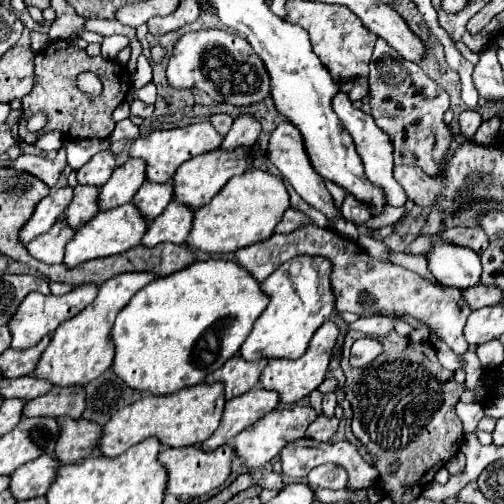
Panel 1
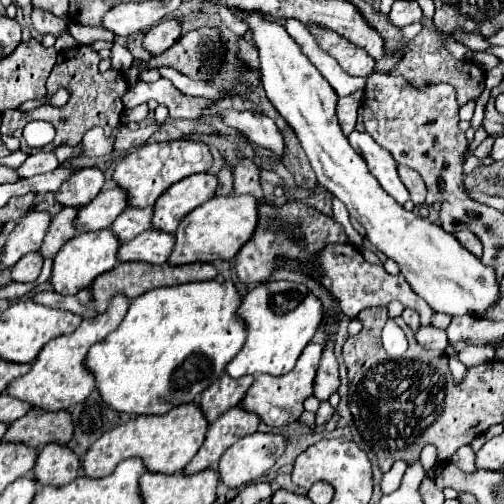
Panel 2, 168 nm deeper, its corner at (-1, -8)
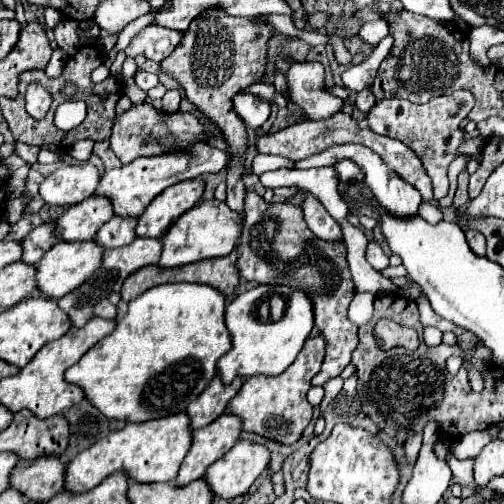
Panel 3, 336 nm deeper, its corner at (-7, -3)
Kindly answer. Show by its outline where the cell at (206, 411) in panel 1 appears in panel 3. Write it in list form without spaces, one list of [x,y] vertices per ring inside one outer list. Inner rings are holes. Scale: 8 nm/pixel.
[[[176,413],[170,417],[154,419],[148,423],[128,423],[120,431],[108,433],[92,447],[78,453],[64,473],[64,489],[70,493],[84,493],[104,481],[116,471],[128,473],[136,483],[172,483],[178,475],[178,467],[192,443],[192,431],[188,431],[188,417]]]

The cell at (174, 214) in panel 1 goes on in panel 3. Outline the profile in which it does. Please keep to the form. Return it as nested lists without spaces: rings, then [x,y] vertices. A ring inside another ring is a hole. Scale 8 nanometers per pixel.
[[[134,239],[130,245],[118,247],[118,249],[108,249],[102,255],[102,265],[74,291],[70,291],[68,295],[64,295],[62,299],[58,299],[58,307],[70,317],[74,327],[84,327],[84,323],[88,323],[94,317],[94,305],[108,299],[112,293],[118,293],[122,283],[126,281],[126,277],[130,277],[134,271],[146,267],[146,265],[156,265],[160,259],[160,239]]]

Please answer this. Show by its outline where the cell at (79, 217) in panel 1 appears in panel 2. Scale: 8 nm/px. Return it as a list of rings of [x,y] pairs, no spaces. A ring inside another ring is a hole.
[[[62,208],[54,218],[52,218],[52,224],[50,224],[50,232],[40,248],[40,254],[44,258],[54,258],[56,252],[76,236],[76,218],[78,218],[78,210],[80,208]]]

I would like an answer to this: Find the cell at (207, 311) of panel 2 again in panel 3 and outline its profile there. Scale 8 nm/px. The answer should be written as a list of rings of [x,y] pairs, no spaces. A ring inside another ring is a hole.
[[[168,283],[152,287],[152,291],[128,303],[128,313],[118,319],[116,329],[100,339],[78,363],[68,367],[64,379],[82,387],[88,403],[108,419],[142,423],[182,413],[216,375],[216,359],[232,347],[228,331],[224,331],[224,307],[226,301],[214,291],[214,287],[210,289],[198,283]]]

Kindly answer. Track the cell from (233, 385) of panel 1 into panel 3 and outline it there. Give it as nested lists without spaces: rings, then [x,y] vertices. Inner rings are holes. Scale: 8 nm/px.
[[[214,377],[210,385],[198,395],[198,399],[192,401],[186,409],[186,415],[190,417],[190,429],[196,431],[220,417],[226,409],[226,403],[238,393],[240,387],[242,379],[234,379],[228,387],[224,387],[224,383],[220,383],[220,379]]]

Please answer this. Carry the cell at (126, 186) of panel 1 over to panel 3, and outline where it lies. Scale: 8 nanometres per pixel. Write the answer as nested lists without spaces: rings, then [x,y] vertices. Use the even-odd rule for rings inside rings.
[[[96,195],[68,207],[54,225],[58,241],[90,241],[104,221],[112,217],[112,205],[108,199]]]

